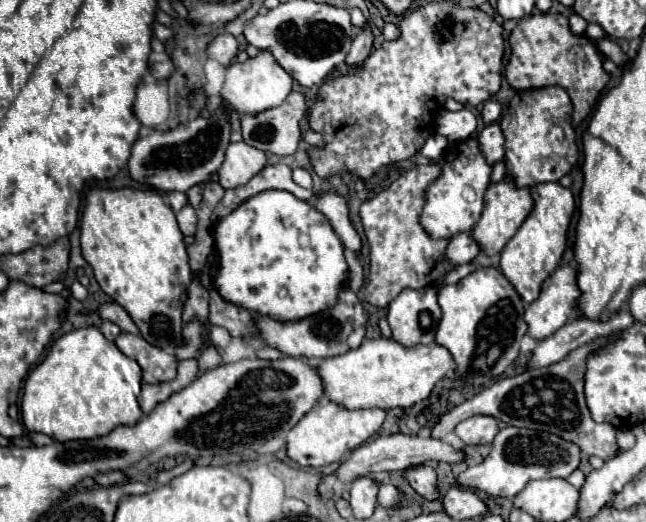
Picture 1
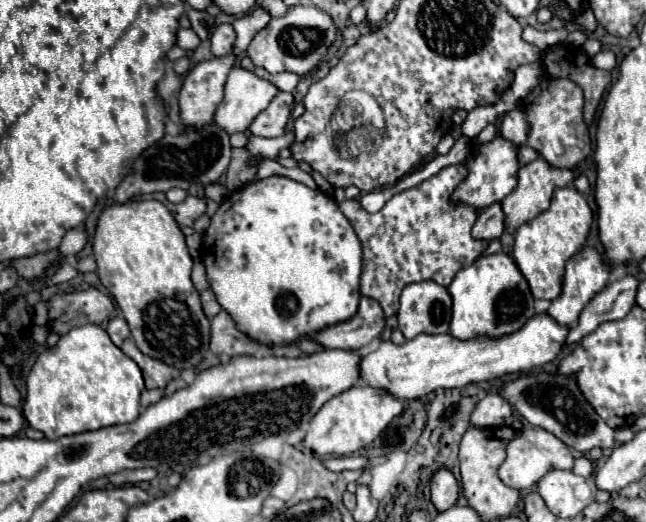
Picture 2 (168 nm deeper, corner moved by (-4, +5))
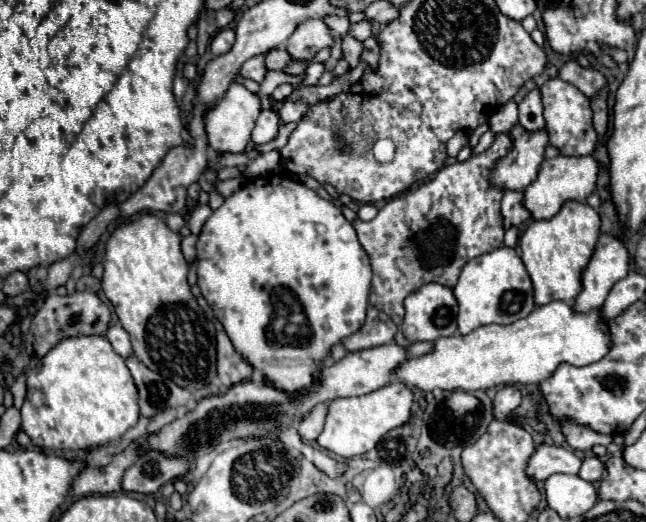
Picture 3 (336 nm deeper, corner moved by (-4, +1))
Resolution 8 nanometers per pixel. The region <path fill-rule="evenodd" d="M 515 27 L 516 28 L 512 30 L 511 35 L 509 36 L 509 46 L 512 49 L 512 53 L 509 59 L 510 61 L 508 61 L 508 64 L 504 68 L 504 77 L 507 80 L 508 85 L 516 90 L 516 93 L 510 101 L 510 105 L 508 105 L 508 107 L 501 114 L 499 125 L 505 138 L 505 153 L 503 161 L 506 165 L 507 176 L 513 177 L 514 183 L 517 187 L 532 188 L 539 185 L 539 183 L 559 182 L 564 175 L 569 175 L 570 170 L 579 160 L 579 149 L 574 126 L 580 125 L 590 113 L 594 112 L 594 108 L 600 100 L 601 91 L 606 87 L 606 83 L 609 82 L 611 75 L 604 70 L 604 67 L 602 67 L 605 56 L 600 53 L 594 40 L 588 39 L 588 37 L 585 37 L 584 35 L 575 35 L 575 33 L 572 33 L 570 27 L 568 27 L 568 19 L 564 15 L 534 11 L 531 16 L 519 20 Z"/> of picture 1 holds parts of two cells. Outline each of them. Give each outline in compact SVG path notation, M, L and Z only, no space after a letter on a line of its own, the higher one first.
M534 11L531 16L517 22L509 36L512 49L510 61L504 68L508 85L516 92L533 88L557 86L568 93L573 105L573 126L580 125L594 112L611 75L602 67L604 55L600 53L593 39L575 35L568 27L564 15Z
M549 86L518 91L501 114L499 125L504 133L504 157L507 176L513 177L517 187L534 187L539 183L559 182L578 162L579 149L572 123L573 105L562 87Z

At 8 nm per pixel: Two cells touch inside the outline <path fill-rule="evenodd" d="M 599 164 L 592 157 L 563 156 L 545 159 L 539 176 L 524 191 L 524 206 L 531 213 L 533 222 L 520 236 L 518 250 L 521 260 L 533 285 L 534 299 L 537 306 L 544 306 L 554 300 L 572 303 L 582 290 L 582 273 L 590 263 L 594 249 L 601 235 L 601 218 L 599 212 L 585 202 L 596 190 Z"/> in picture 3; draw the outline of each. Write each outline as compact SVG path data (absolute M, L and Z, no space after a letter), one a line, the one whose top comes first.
M559 155L552 159L545 159L541 165L539 176L523 190L524 206L530 211L533 221L549 220L558 214L565 203L587 200L586 198L596 190L598 171L599 164L592 155Z
M571 201L563 204L558 214L549 220L535 220L519 236L518 250L521 260L533 285L534 299L537 306L544 306L554 300L572 303L582 290L582 273L590 263L594 249L601 235L601 218L599 212L584 202Z

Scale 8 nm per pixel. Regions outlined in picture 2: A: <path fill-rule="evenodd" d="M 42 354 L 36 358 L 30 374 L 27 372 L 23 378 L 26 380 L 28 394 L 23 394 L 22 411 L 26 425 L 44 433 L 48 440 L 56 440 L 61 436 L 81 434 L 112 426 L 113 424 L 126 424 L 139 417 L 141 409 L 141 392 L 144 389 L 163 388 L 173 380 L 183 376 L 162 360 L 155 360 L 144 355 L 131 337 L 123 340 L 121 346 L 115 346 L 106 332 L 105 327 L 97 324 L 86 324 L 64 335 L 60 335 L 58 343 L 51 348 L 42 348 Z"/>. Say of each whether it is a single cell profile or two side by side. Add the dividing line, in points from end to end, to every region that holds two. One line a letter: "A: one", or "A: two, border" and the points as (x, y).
A: two, border (118, 347), (139, 368), (145, 388)

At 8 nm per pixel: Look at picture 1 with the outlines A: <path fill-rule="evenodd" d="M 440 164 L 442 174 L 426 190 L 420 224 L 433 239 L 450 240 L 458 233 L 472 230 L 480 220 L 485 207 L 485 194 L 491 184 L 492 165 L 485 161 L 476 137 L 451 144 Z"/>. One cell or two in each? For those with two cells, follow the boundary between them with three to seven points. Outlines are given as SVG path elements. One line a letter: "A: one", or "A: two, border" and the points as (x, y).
A: one

